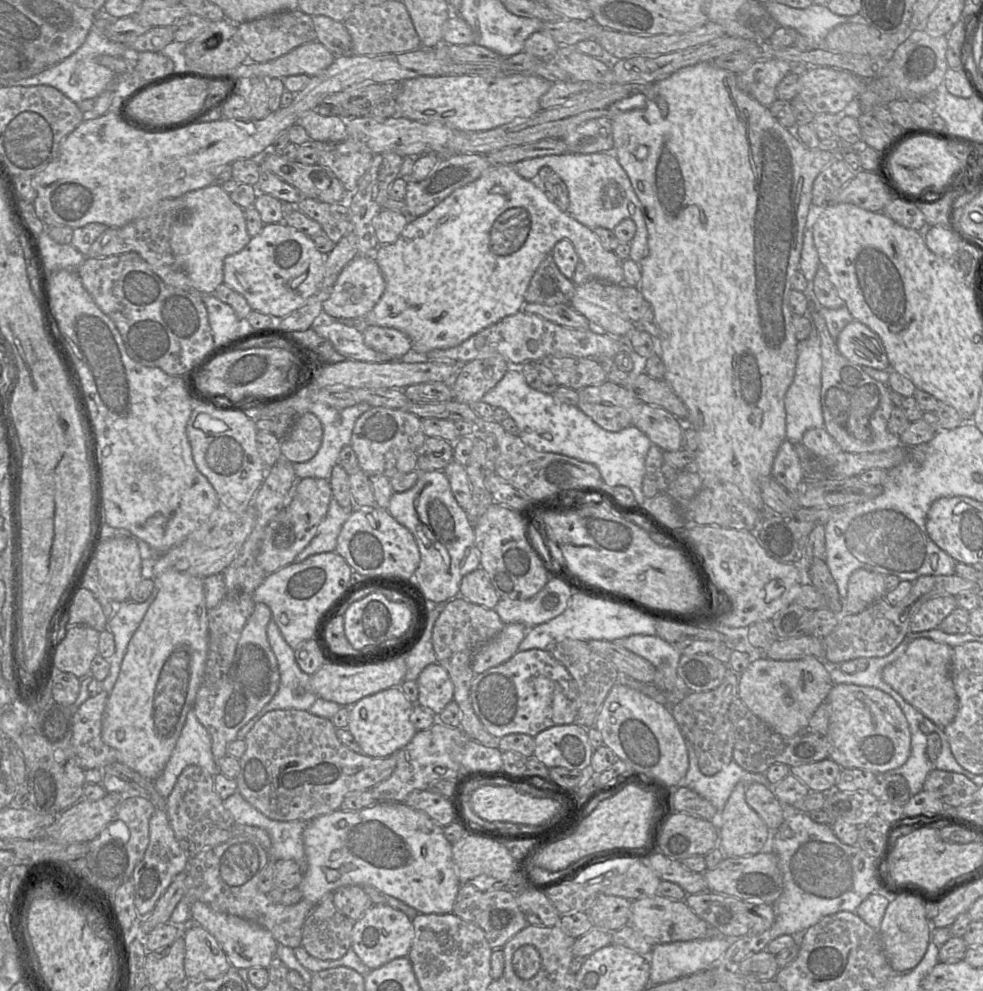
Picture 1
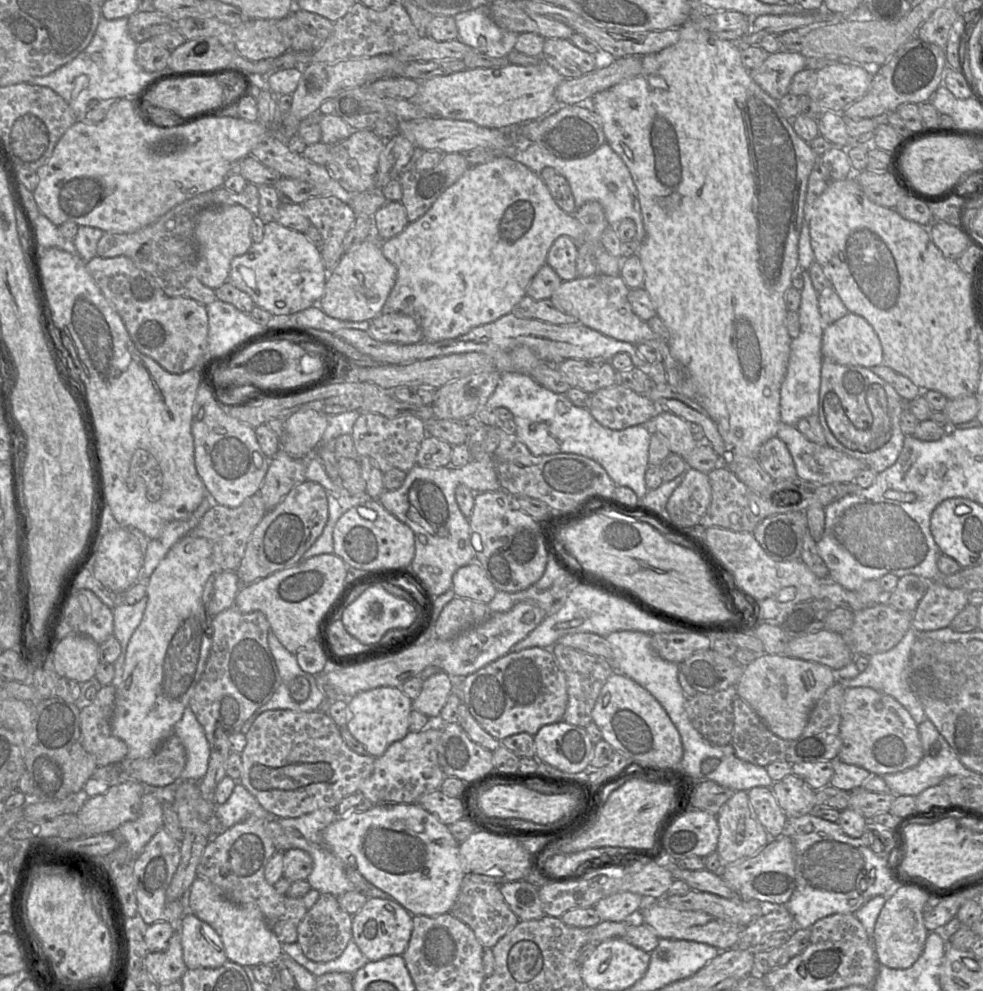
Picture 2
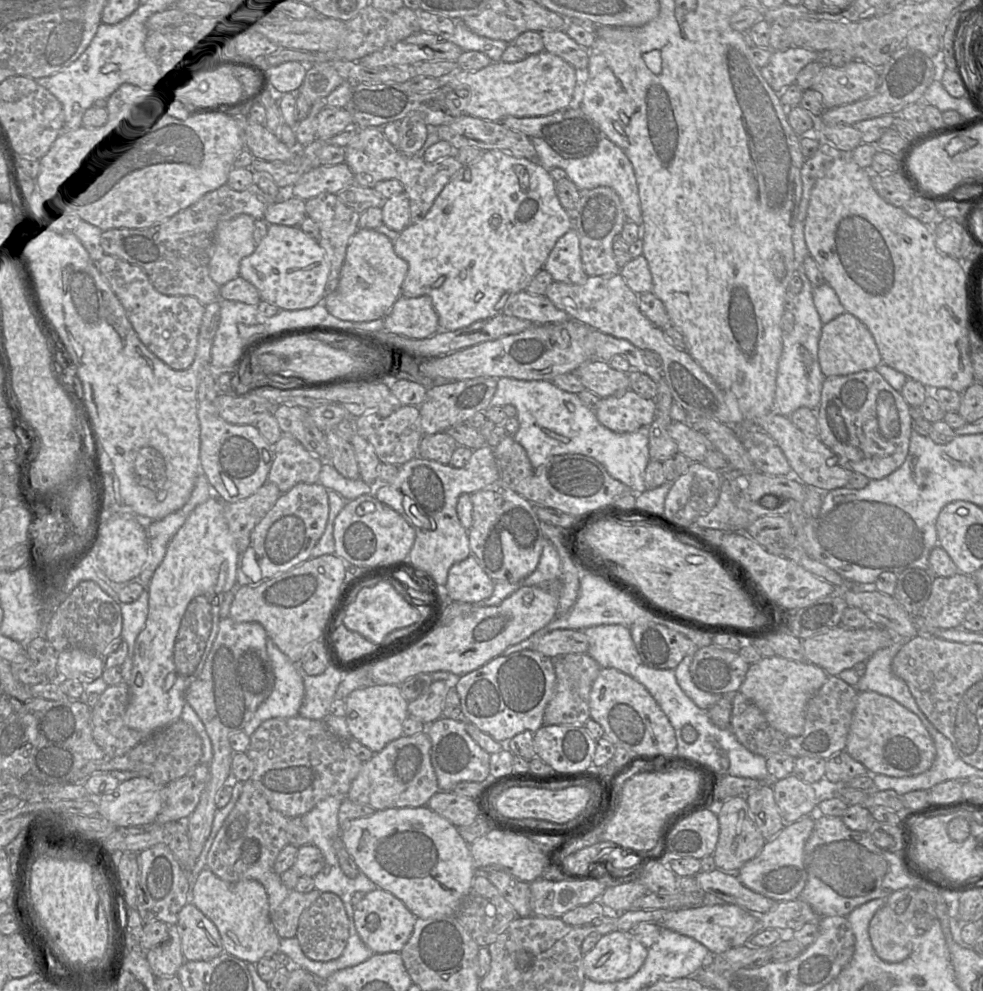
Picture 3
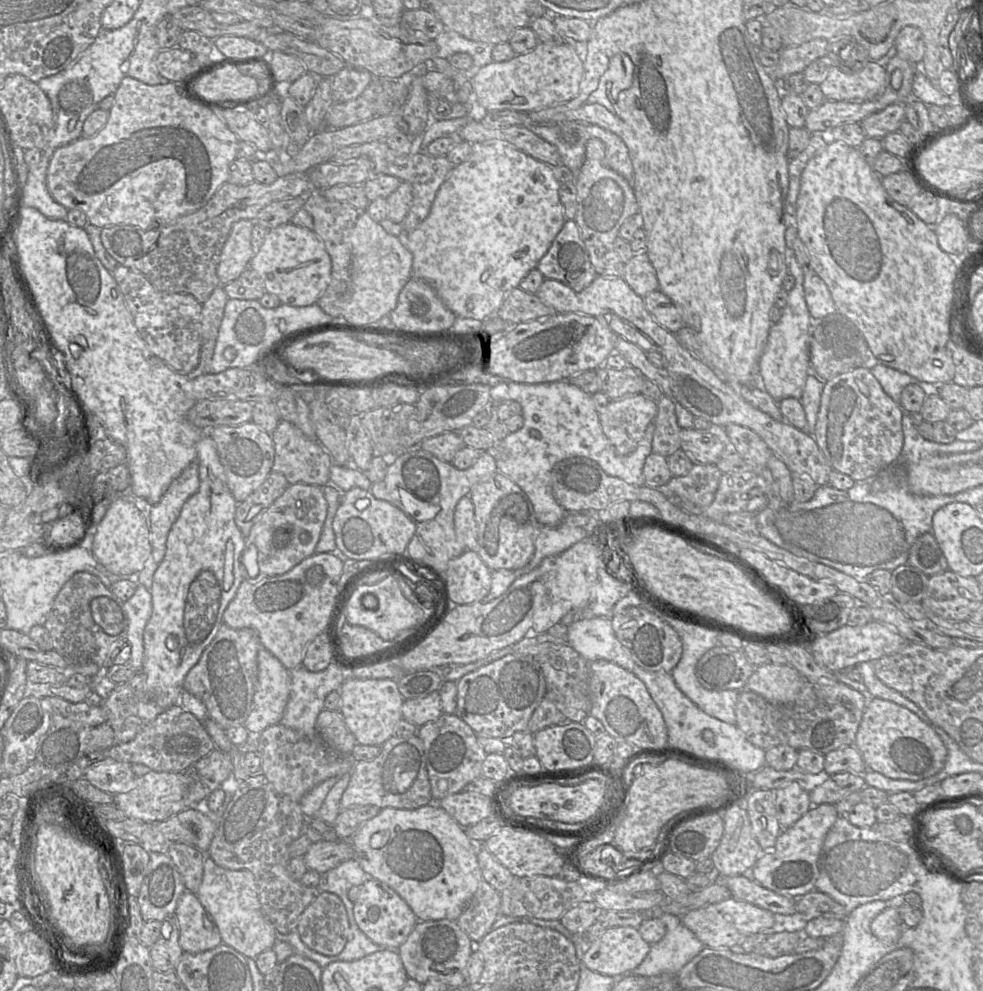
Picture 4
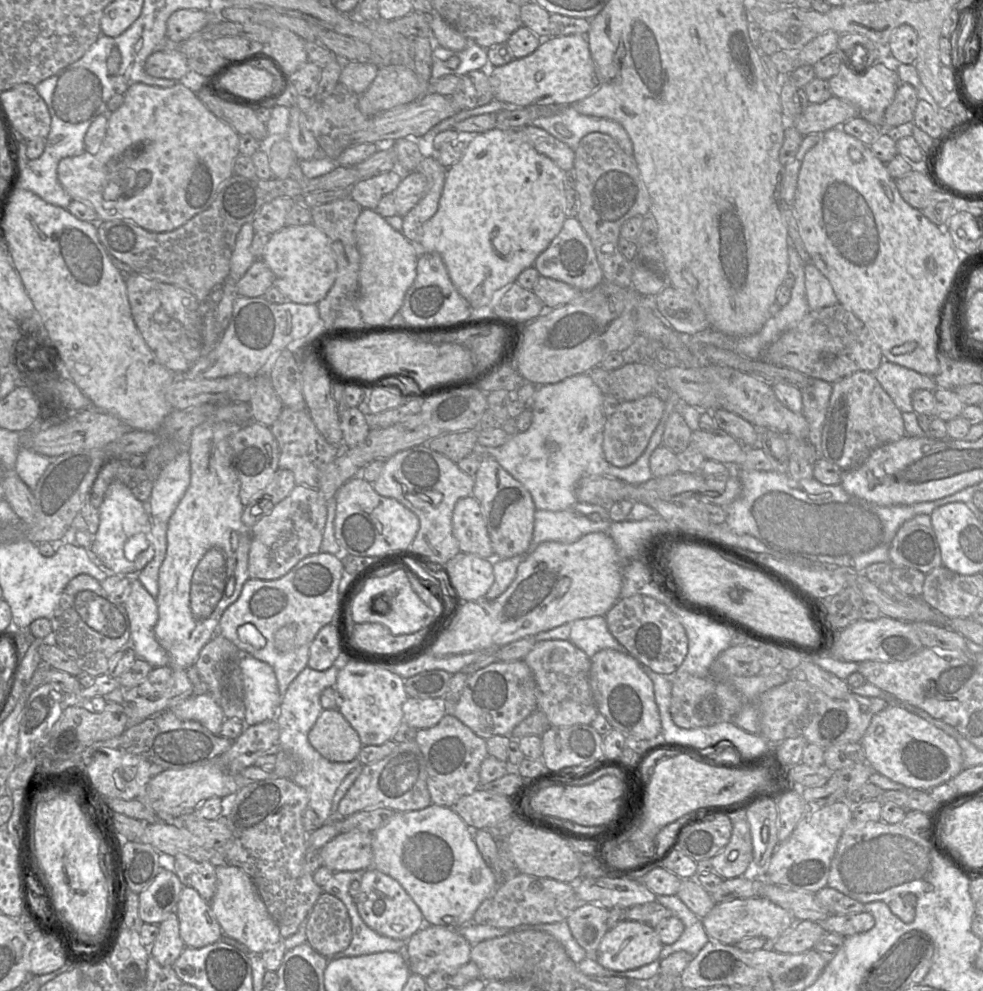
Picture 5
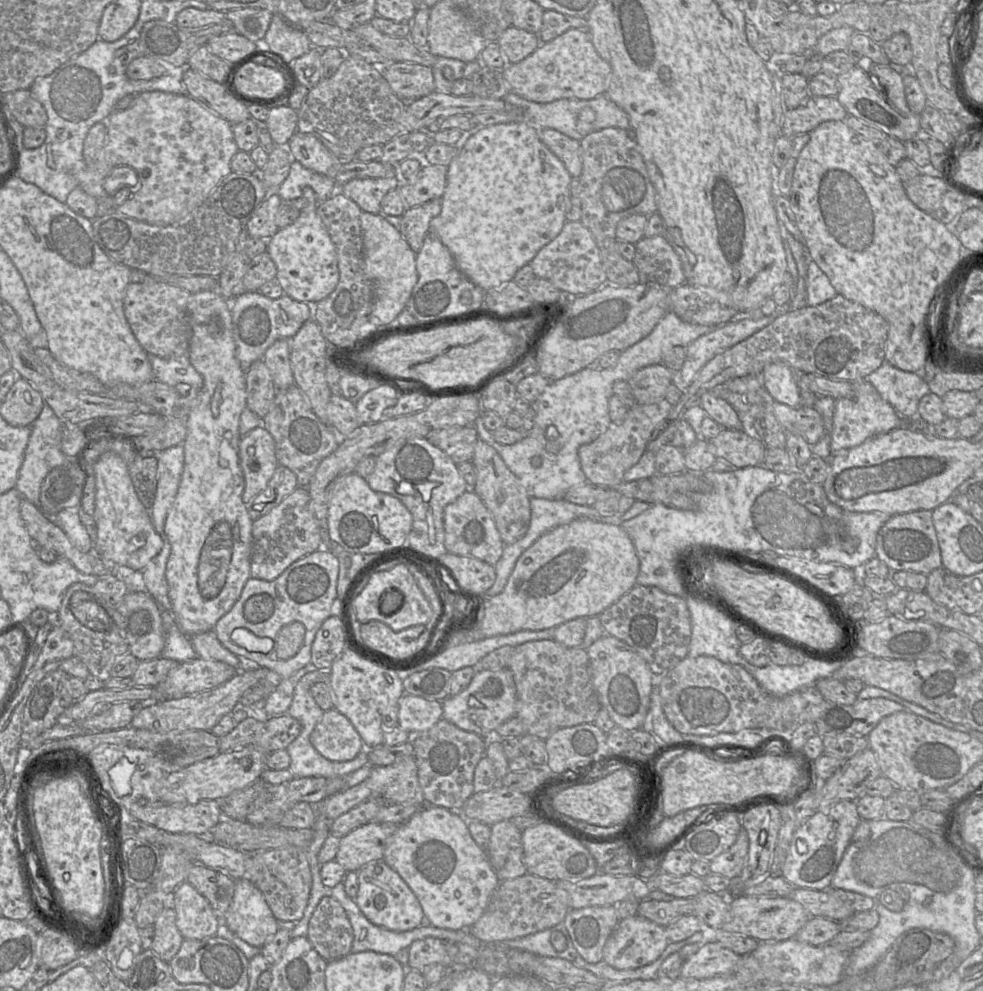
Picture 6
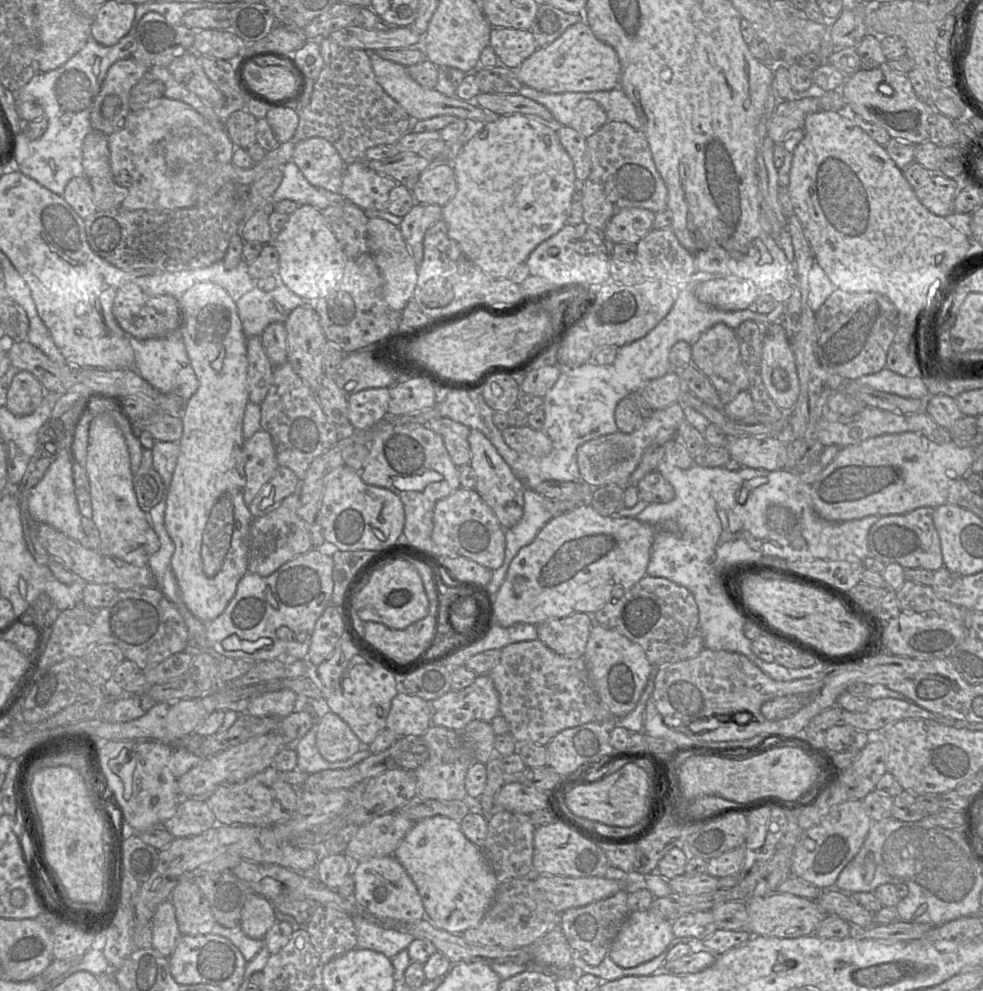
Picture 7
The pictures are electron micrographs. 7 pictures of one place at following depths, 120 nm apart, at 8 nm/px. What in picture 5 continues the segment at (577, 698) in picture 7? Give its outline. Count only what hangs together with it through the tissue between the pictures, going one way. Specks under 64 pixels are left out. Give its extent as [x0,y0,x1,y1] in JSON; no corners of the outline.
[523,640,598,727]

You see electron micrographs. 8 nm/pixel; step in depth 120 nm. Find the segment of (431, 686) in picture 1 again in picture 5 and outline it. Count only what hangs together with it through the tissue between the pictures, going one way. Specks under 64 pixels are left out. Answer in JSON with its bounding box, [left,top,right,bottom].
[402,698,446,730]

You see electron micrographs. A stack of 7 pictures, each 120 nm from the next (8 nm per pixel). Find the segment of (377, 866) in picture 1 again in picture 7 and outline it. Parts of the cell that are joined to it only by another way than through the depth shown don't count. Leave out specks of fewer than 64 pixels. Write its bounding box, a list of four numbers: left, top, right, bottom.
[393,815,499,934]

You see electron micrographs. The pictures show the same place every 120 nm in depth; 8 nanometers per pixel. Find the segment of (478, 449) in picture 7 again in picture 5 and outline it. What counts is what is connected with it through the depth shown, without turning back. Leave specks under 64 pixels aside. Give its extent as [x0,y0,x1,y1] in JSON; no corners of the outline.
[471,455,534,559]

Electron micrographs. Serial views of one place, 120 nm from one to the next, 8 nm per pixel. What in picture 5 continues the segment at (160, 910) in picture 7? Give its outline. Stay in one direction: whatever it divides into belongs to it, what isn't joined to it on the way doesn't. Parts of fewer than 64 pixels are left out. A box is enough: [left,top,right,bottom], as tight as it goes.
[149,911,185,967]

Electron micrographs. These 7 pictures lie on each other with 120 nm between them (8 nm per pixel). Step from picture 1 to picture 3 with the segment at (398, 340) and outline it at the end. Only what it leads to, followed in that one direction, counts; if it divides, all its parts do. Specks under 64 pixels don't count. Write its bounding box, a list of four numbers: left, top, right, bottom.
[384,295,439,339]

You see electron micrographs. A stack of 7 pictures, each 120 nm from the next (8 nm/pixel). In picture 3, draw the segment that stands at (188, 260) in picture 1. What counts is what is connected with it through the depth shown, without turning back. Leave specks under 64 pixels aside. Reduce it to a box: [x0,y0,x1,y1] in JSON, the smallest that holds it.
[209,214,255,286]

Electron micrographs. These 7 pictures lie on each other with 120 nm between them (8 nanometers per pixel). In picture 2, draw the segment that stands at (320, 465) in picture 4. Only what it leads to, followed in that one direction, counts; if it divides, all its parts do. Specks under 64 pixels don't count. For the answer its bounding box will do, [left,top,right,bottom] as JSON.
[259,449,306,511]

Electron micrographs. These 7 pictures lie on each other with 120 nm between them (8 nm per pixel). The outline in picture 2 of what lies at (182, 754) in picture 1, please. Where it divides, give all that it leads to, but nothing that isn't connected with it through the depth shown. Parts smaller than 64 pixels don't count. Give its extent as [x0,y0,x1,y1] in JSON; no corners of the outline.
[171,706,210,785]

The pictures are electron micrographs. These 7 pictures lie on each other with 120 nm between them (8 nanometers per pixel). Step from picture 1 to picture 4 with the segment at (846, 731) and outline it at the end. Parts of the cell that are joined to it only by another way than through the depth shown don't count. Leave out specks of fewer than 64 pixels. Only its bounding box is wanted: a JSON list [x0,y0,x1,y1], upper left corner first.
[854,698,947,781]

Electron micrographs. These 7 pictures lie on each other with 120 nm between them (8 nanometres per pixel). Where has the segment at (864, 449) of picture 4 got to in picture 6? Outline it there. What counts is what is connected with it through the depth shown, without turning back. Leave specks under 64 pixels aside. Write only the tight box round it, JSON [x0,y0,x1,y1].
[830,379,904,453]

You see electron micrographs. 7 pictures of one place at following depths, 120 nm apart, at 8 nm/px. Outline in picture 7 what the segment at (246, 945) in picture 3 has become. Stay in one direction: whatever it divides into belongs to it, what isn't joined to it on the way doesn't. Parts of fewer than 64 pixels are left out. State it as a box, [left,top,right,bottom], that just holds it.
[240,892,276,939]

